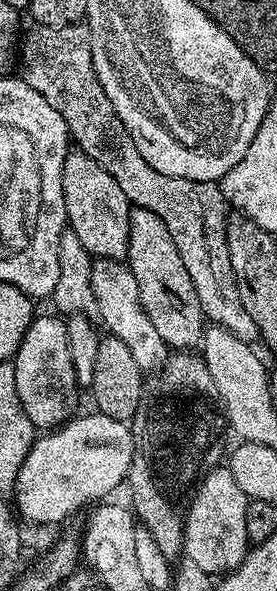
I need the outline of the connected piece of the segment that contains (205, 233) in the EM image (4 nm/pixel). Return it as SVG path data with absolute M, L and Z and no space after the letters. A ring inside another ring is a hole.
M66 22L61 26L34 26L31 32L25 33L20 44L20 64L22 60L21 79L26 81L32 90L36 90L64 118L70 131L71 141L77 151L88 154L116 178L116 186L124 190L131 205L147 208L156 214L168 226L172 240L176 242L176 250L180 250L180 258L184 258L184 266L192 278L192 286L196 286L196 294L202 303L202 315L211 325L227 328L236 338L247 342L259 339L260 333L256 322L252 322L252 314L244 310L244 302L240 302L240 290L236 290L236 274L232 274L232 258L228 258L228 242L226 241L226 222L228 205L222 196L221 187L215 181L196 182L188 178L176 178L168 174L160 174L136 150L136 142L130 137L130 132L120 122L112 102L108 102L108 94L104 94L104 86L100 86L100 78L92 62L92 42L90 30L82 22Z

